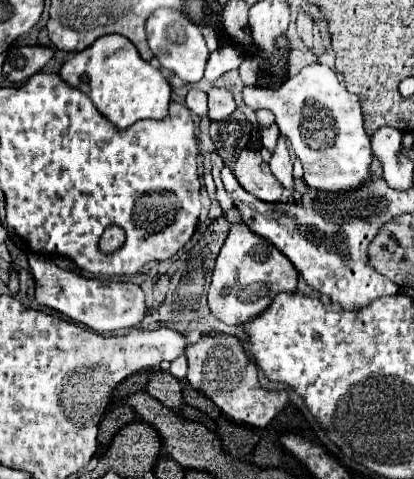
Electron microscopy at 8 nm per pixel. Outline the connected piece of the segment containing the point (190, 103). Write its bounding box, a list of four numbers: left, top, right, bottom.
[186,88,208,118]

